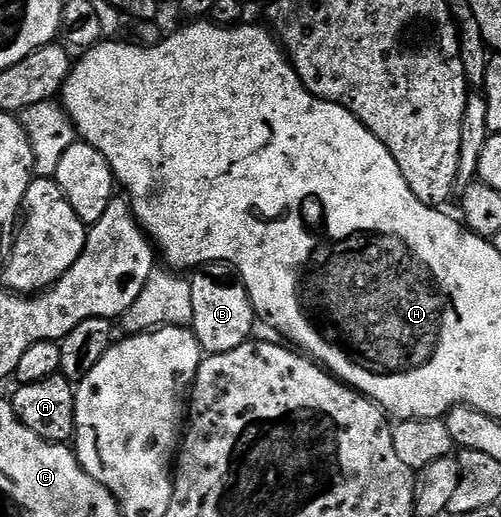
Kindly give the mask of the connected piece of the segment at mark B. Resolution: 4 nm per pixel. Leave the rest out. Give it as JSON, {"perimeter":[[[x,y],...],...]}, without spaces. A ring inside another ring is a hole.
{"perimeter":[[[198,272],[195,273],[198,274],[195,278],[189,279],[192,288],[192,320],[190,326],[194,331],[196,340],[202,345],[206,354],[232,352],[232,348],[240,348],[240,344],[251,341],[253,334],[250,333],[254,330],[254,322],[256,323],[254,305],[241,281],[221,282],[220,279],[213,278],[212,275],[206,273],[210,272]]]}

